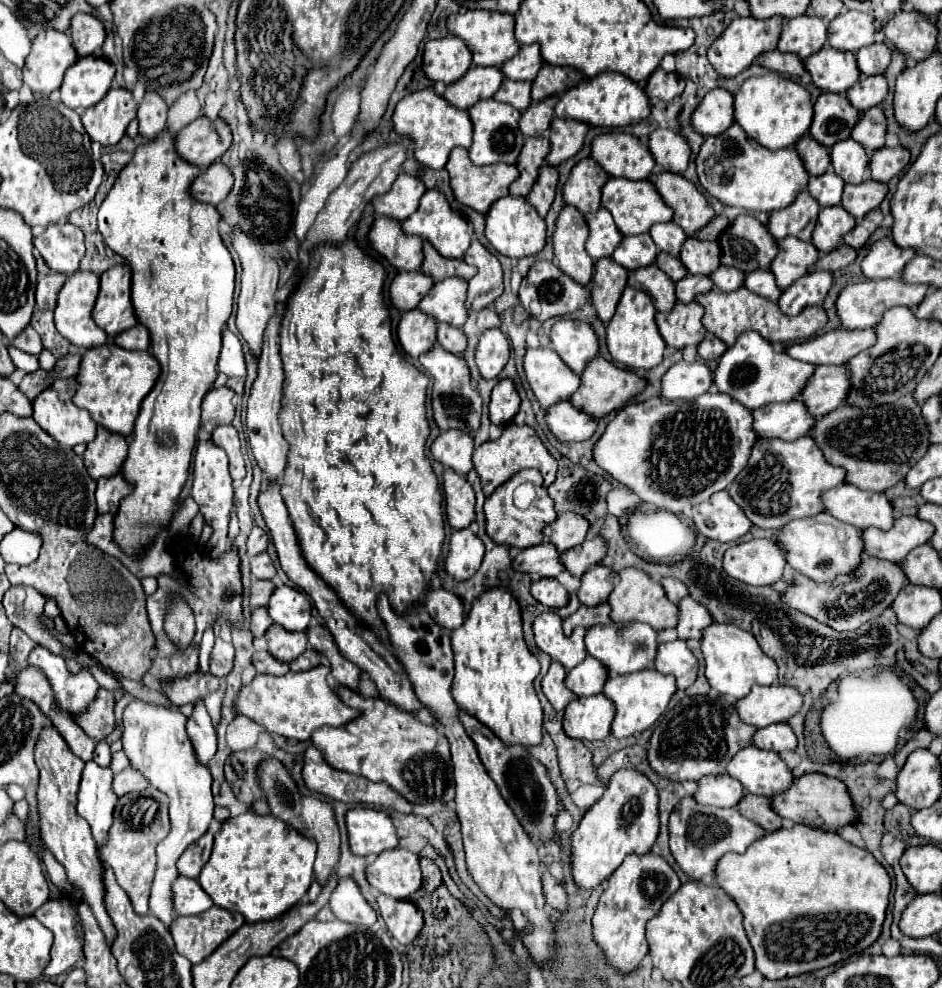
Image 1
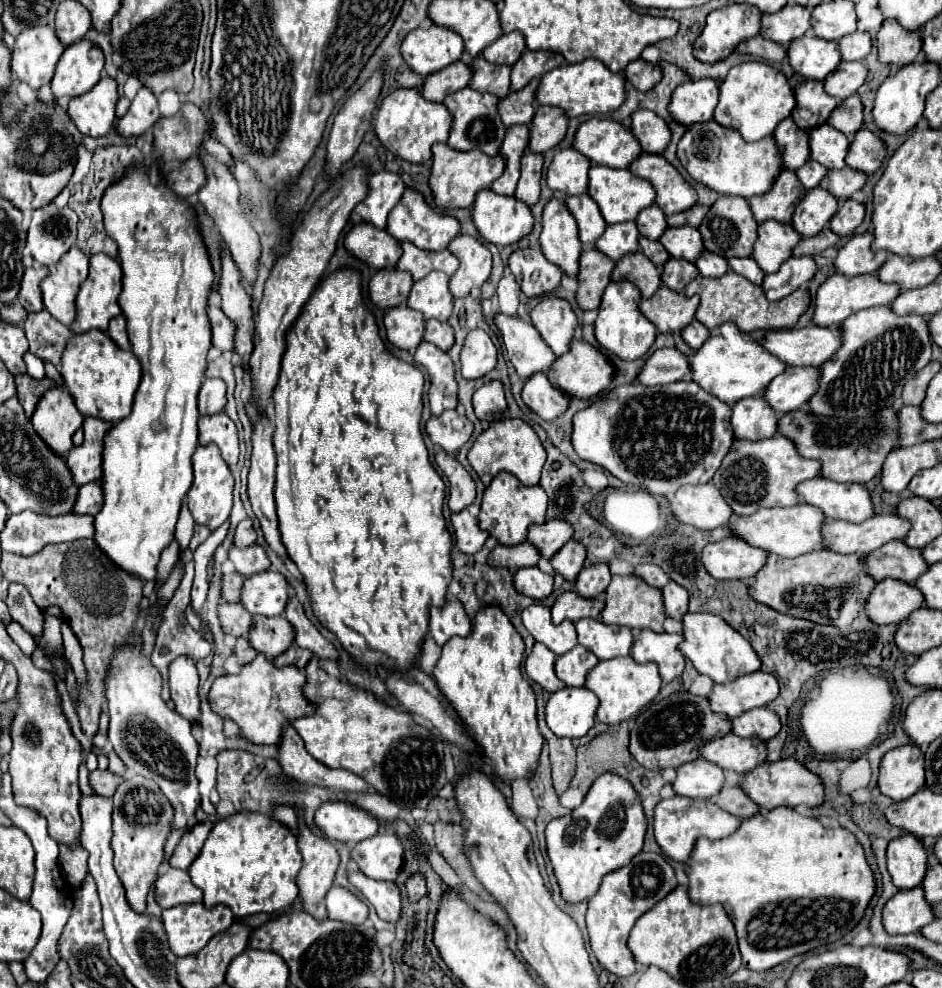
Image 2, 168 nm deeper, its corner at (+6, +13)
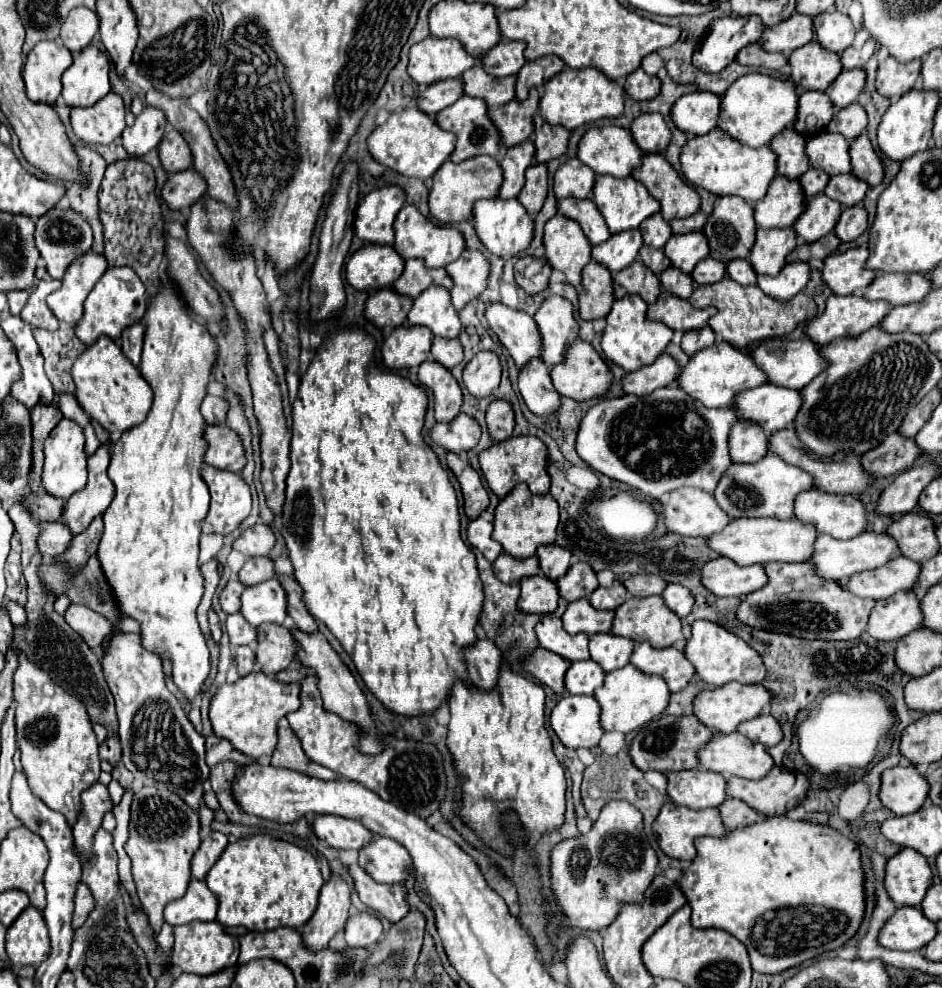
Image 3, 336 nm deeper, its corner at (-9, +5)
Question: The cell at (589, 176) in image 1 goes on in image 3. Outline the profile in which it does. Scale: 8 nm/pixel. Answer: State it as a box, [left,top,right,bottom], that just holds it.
[553,157,595,199]

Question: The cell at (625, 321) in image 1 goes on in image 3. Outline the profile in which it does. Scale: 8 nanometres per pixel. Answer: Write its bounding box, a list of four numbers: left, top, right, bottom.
[601,295,673,373]

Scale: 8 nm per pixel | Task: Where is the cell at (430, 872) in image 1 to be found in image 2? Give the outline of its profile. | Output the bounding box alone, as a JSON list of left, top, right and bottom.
[406,875,426,903]

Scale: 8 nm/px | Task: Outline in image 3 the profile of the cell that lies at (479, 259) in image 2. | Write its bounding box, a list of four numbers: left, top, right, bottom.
[445,249,491,311]

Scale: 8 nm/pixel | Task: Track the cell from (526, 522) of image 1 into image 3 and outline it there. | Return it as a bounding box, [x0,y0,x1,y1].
[493,483,559,559]

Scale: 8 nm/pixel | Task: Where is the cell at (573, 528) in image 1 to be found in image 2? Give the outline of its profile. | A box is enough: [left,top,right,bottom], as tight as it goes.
[526,521,572,559]

